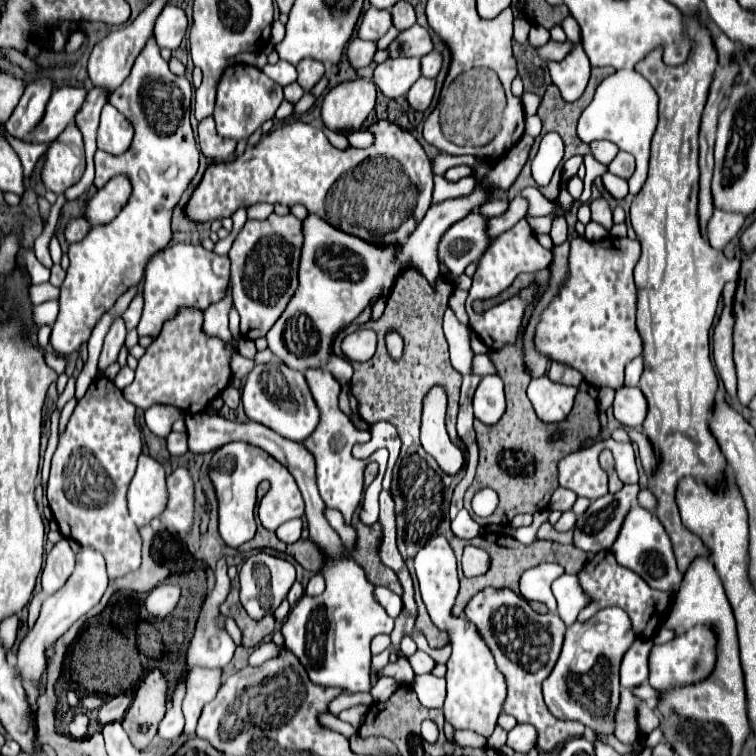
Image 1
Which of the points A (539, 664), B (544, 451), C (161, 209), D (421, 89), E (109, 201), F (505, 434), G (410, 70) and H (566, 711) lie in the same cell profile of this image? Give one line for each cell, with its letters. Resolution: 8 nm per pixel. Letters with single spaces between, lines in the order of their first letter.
A
B F
C
D
E
G
H

